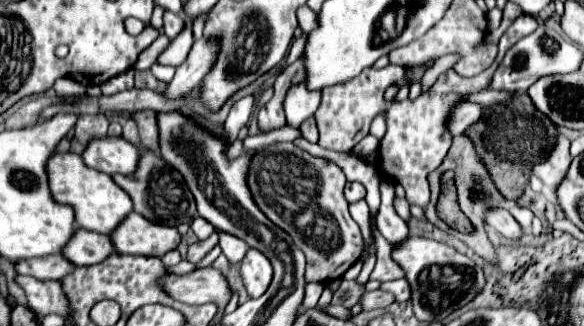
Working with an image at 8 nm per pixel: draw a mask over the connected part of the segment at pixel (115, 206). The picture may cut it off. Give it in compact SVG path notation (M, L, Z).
M54 154L52 160L48 160L48 178L56 202L72 204L76 208L78 228L110 236L120 226L120 220L124 220L124 216L128 216L134 210L132 198L112 180L112 176L86 166L78 154Z

